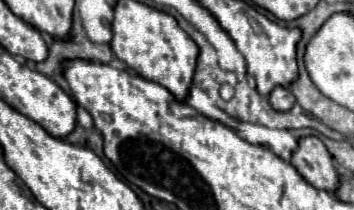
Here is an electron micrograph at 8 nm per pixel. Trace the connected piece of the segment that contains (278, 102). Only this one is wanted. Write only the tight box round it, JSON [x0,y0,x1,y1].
[270,86,296,110]

